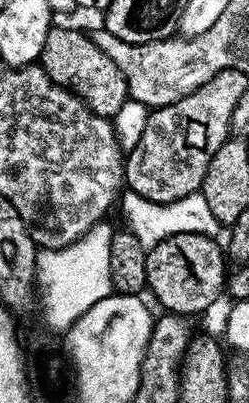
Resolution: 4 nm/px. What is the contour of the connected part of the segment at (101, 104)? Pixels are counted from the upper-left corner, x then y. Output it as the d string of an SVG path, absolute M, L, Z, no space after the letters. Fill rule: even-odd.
M52 27L49 38L45 38L45 46L41 50L38 63L49 74L55 84L68 88L85 101L98 116L114 118L117 110L125 106L128 100L125 74L117 68L117 62L97 46L90 35L78 32L75 28Z

